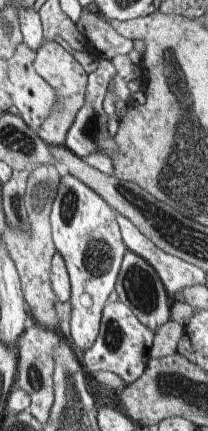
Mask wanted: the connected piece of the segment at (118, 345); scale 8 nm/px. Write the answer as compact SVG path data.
M120 300L108 303L102 310L100 320L100 331L98 339L90 349L83 351L84 355L80 360L84 369L91 373L98 371L112 371L120 376L127 383L140 379L144 368L149 360L150 348L152 347L154 333L144 327L138 318Z

